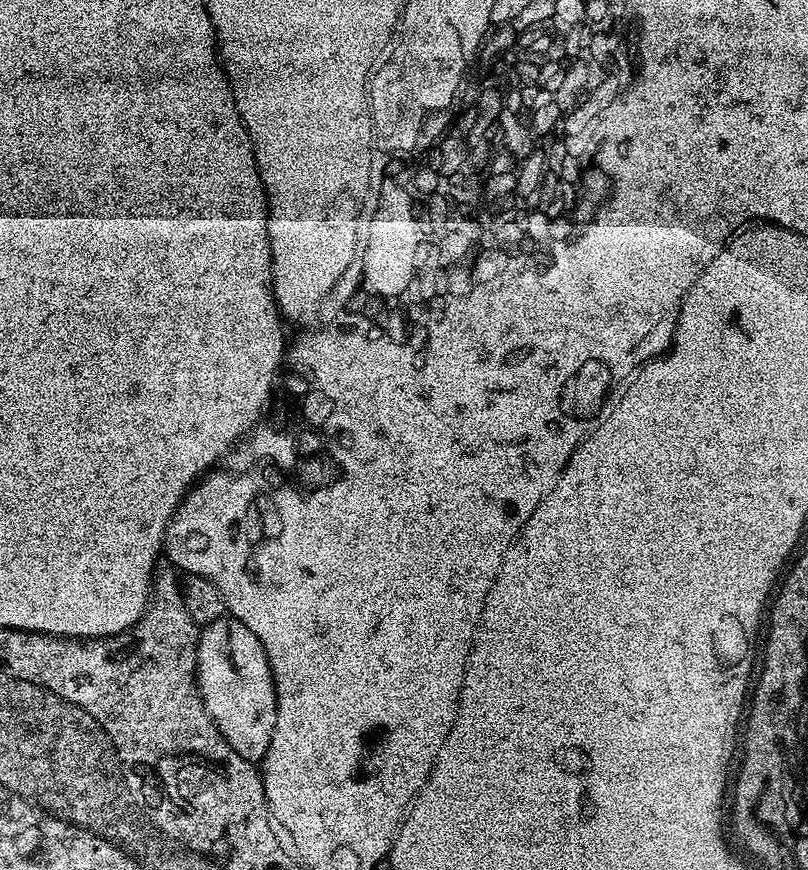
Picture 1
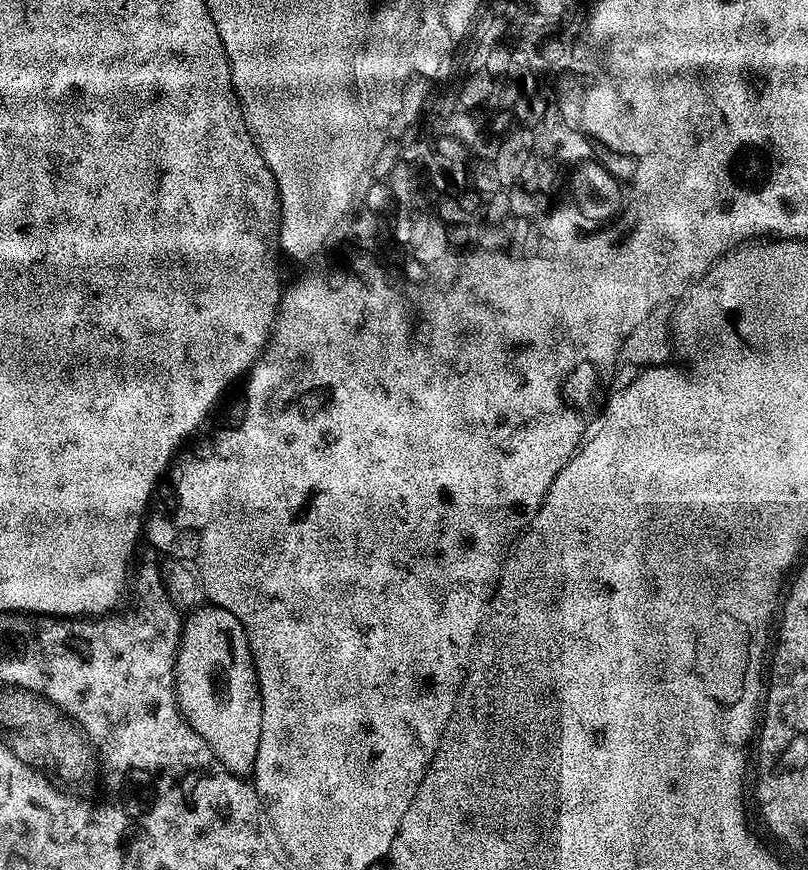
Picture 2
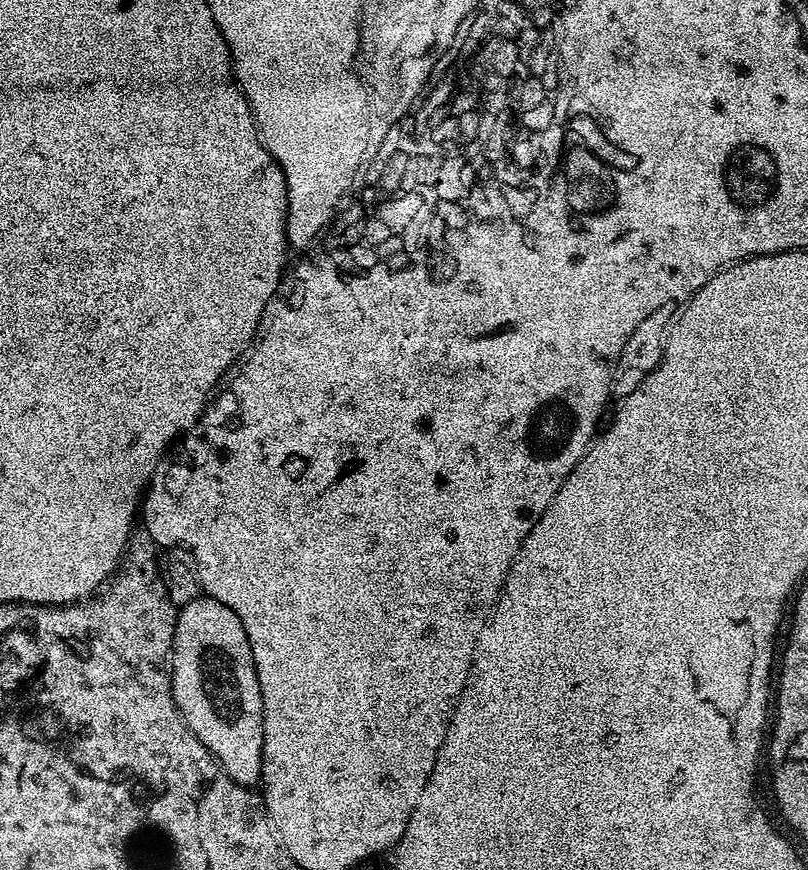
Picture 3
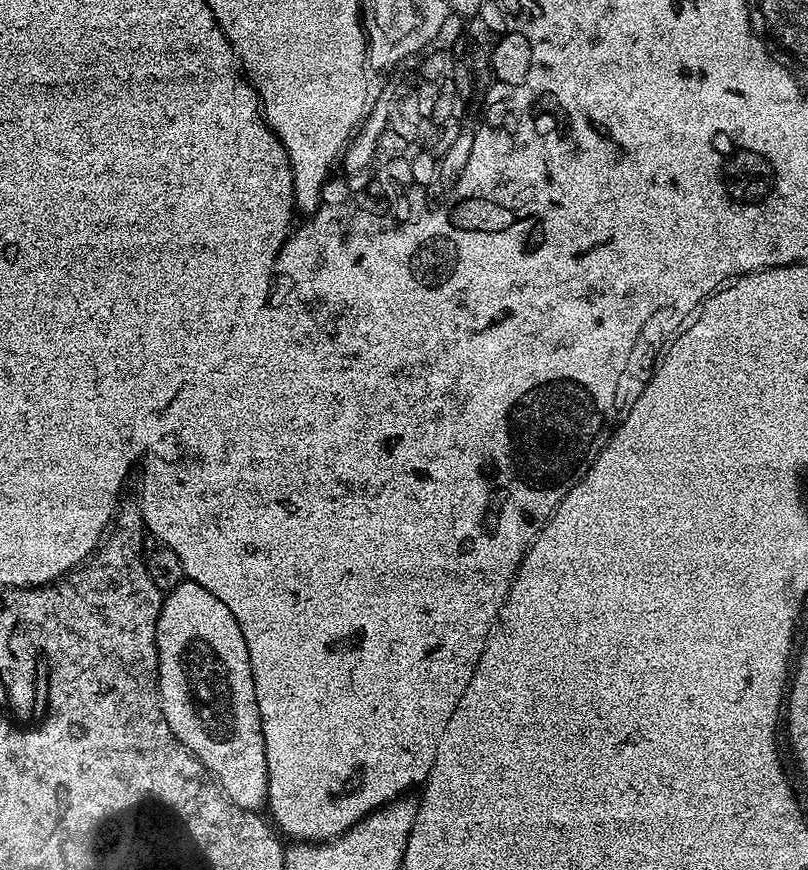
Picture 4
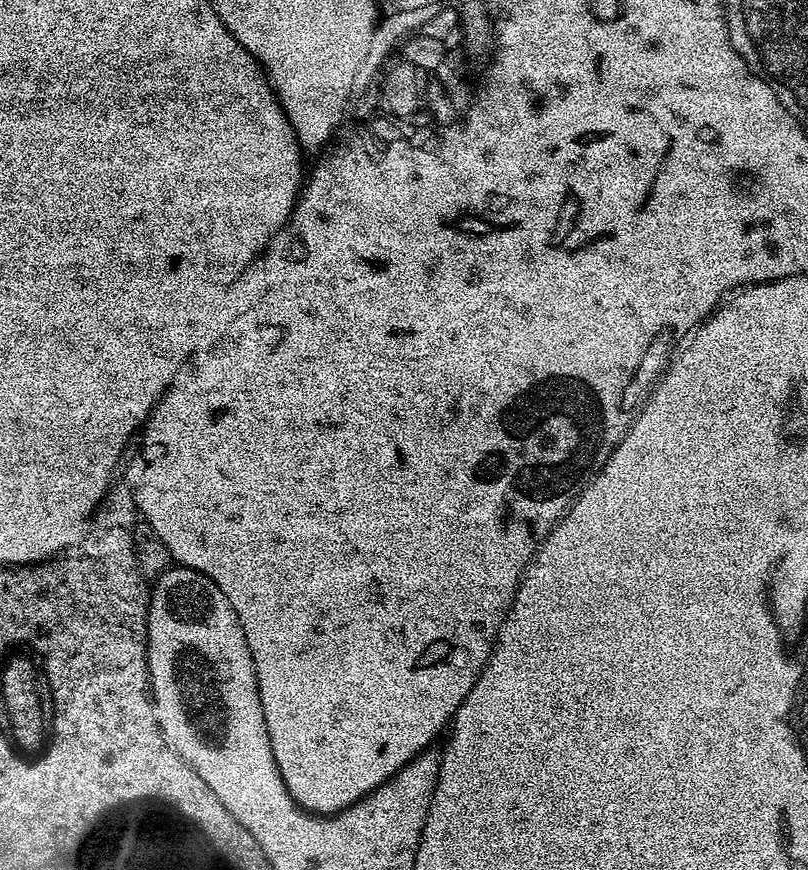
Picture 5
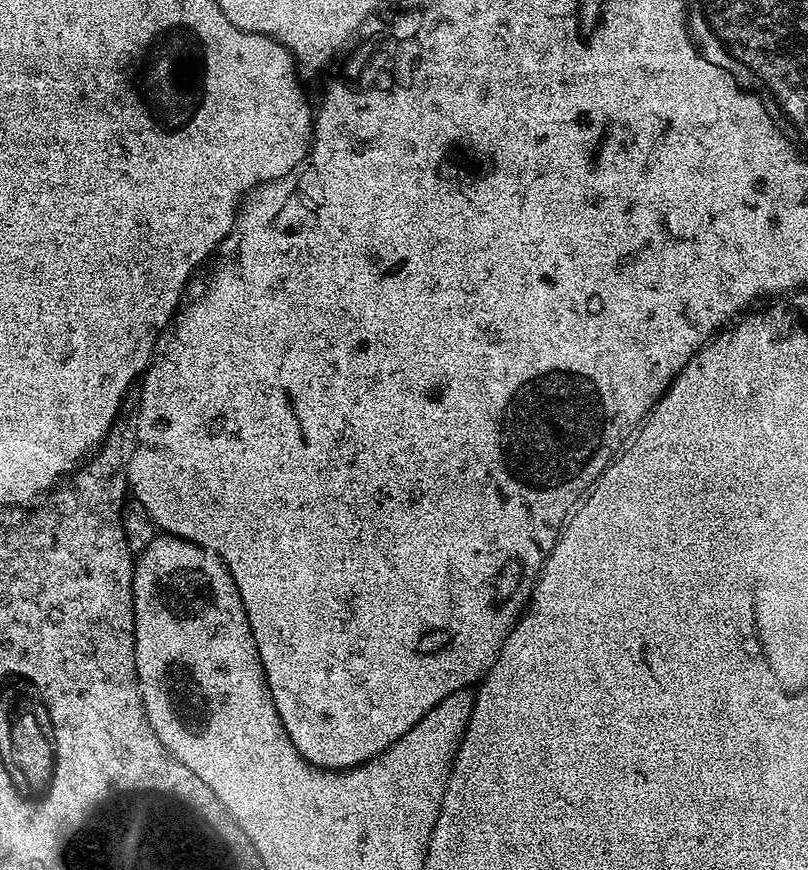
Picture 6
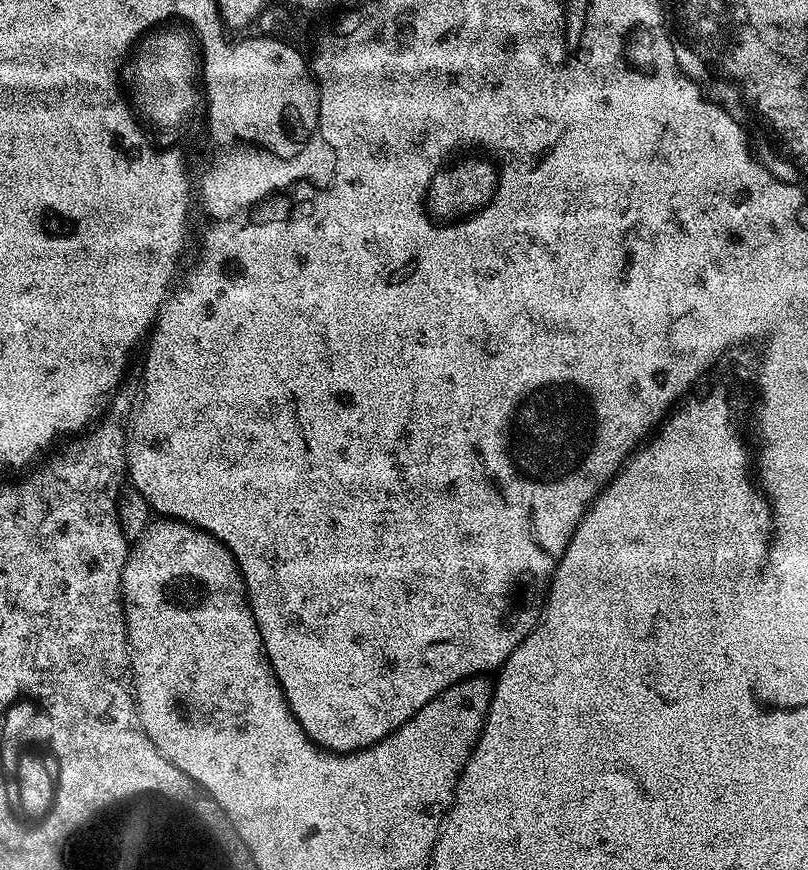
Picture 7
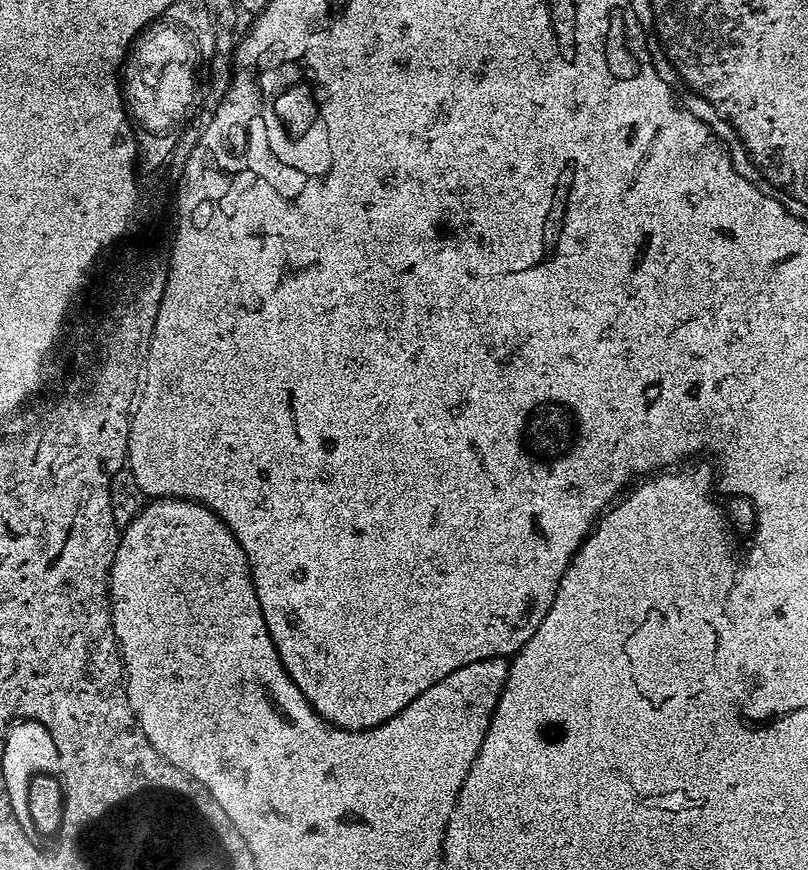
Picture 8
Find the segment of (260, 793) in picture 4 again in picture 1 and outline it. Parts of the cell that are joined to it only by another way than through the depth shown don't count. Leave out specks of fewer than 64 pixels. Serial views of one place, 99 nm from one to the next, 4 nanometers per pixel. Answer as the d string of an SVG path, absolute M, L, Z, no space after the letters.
M230 614L200 628L196 651L196 686L200 700L210 718L218 726L222 738L242 758L263 761L270 750L270 738L276 721L276 687L272 681L272 667L268 665L262 642Z

